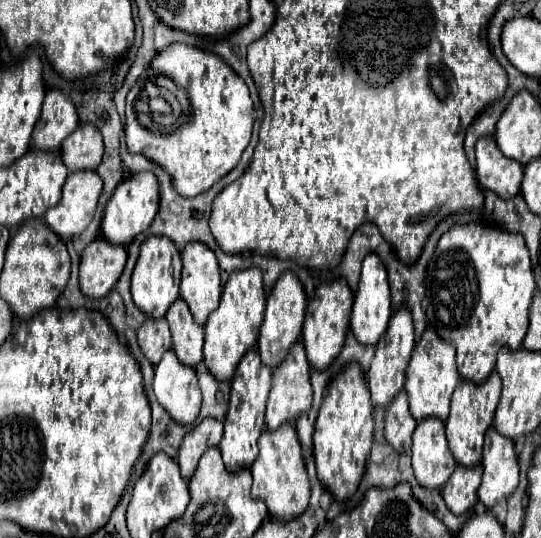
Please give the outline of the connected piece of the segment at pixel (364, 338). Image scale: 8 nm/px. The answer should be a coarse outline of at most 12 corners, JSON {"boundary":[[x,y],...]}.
{"boundary":[[366,255],[350,329],[376,345],[388,329],[386,267]]}

